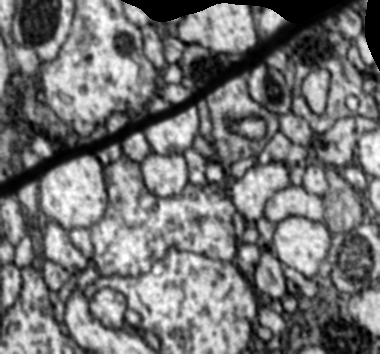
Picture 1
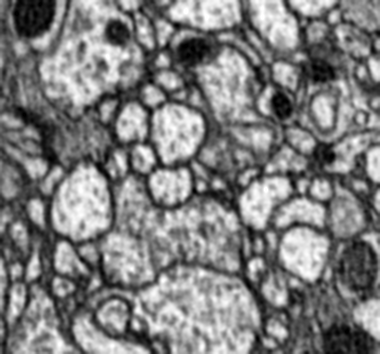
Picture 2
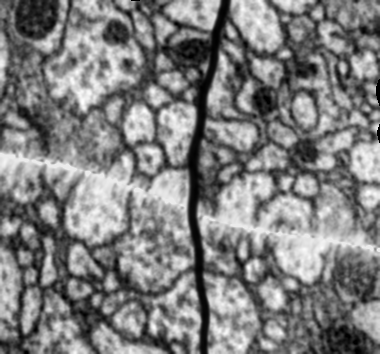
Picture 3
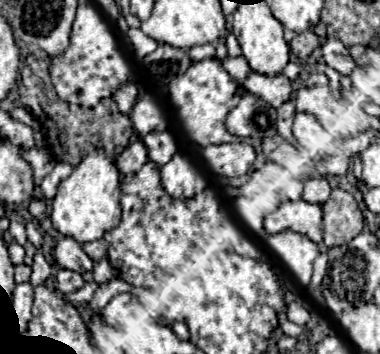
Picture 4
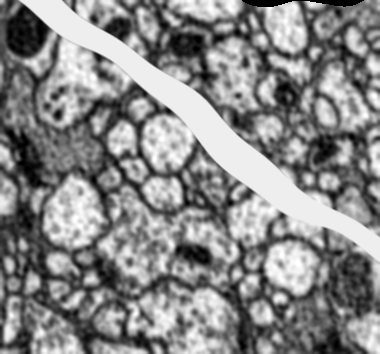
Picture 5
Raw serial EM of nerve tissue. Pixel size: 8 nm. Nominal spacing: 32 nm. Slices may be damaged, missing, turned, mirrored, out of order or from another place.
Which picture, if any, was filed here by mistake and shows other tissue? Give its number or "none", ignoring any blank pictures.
none

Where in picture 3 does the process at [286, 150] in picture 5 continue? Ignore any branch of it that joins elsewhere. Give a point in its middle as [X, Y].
[272, 158]

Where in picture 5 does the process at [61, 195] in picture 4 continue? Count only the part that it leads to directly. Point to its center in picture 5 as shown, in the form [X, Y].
[73, 217]

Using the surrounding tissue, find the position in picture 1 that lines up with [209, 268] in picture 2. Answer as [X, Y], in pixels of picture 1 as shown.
[203, 257]

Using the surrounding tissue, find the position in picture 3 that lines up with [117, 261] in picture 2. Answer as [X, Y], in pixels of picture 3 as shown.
[133, 264]

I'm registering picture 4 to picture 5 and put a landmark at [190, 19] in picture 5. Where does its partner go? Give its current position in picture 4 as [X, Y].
[164, 43]

